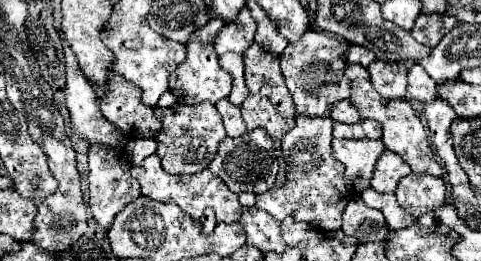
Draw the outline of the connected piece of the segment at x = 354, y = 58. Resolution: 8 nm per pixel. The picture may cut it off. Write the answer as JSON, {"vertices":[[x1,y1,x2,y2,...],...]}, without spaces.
{"vertices":[[350,46,350,52,348,52,348,62,350,64,362,64,362,66,370,66,370,62,376,60,376,54,362,48,362,46]]}

